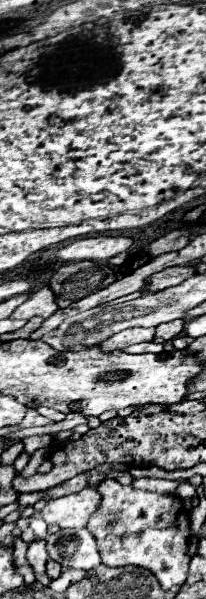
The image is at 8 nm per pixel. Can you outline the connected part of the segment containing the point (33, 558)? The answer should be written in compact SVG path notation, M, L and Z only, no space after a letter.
M34 540L30 542L30 548L28 548L28 564L32 566L32 570L36 574L44 574L46 572L46 560L48 560L48 552L46 552L46 542L44 540Z

